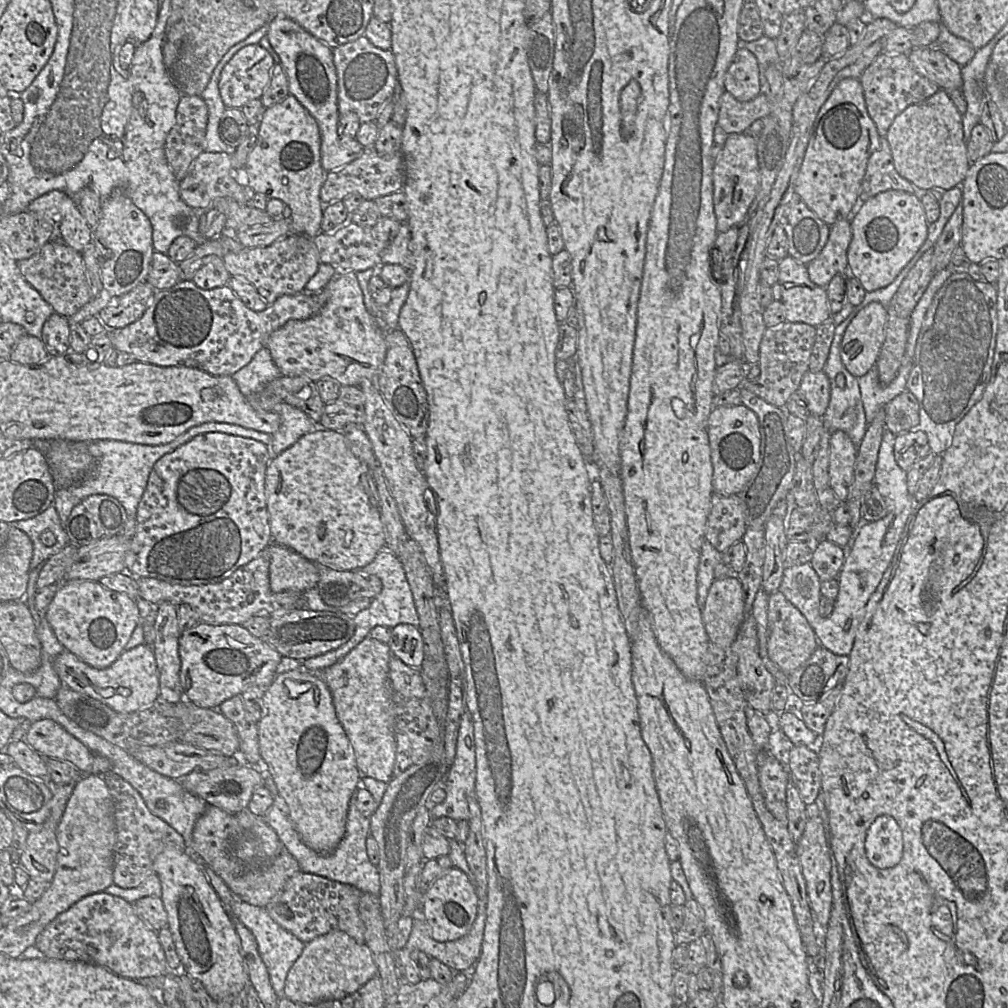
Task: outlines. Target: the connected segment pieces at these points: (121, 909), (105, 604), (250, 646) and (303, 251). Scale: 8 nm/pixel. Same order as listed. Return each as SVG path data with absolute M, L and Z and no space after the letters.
M105 891L85 896L60 913L38 935L35 946L45 958L92 963L128 979L158 977L167 973L165 953L157 932L144 922L131 903Z
M63 581L45 611L45 619L65 650L76 655L80 660L95 669L111 666L125 651L125 646L141 618L137 601L124 593L115 592L96 581Z
M202 622L182 632L179 640L179 656L183 698L200 708L216 710L225 700L241 695L252 686L266 689L276 677L277 667L283 657L267 641L253 636L242 625L210 625Z
M300 233L282 237L270 246L245 247L237 253L229 251L222 260L231 276L250 282L268 304L272 304L282 295L304 292L306 284L315 275L321 263L313 239Z

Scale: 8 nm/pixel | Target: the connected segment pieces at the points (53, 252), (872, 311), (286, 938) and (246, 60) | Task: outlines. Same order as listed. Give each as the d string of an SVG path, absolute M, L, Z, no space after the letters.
M48 241L38 253L28 259L17 261L17 265L25 280L39 292L56 313L66 318L77 313L90 301L81 253L62 241Z
M871 302L858 311L847 326L840 344L840 356L855 377L865 375L876 363L885 340L887 308Z
M236 896L231 904L231 915L253 934L259 955L267 968L272 988L279 999L285 998L283 993L288 971L301 955L305 943L276 923L264 907L251 905Z
M259 44L241 48L223 67L219 93L226 108L241 109L247 102L260 99L270 82L274 60Z

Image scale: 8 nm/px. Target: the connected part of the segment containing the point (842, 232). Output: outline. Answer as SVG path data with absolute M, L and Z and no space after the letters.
M840 219L830 226L829 238L820 254L807 265L810 280L826 288L837 274L848 274L847 251L852 240L851 221Z

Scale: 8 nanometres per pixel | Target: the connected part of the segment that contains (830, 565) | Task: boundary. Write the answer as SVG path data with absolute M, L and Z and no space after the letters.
M823 539L816 544L810 565L821 581L837 578L845 561L847 548Z

